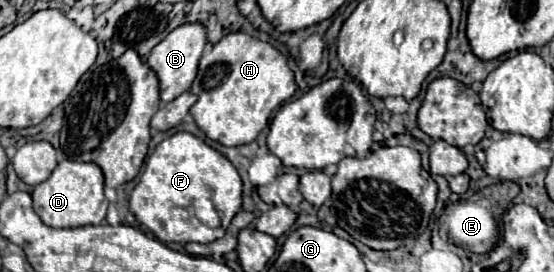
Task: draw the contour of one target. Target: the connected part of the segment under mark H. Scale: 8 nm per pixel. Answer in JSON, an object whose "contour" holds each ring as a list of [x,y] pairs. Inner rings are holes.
{"contour":[[[229,33],[201,57],[199,75],[191,87],[199,99],[191,107],[191,115],[209,139],[225,147],[239,147],[257,139],[267,127],[271,111],[291,99],[295,89],[295,77],[285,55],[247,33]]]}

